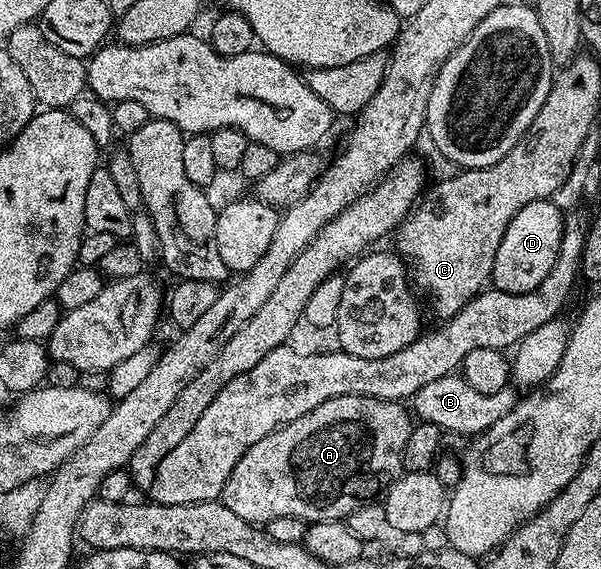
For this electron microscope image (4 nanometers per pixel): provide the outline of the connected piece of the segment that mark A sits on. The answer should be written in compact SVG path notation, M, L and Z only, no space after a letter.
M334 396L334 400L326 400L324 404L318 404L316 408L306 412L306 416L298 416L298 420L290 420L290 424L279 426L277 430L270 432L270 436L262 436L262 440L258 440L258 444L248 449L242 456L242 460L238 460L238 464L234 466L234 472L230 472L230 480L226 480L226 488L222 488L219 501L224 502L226 508L230 508L230 512L238 512L238 516L242 516L247 522L257 524L266 524L274 520L274 516L294 516L309 524L339 522L347 519L348 514L358 507L377 501L378 496L383 495L388 487L400 477L405 469L403 456L406 440L410 436L413 425L414 418L409 407L400 402L387 402L370 396Z

